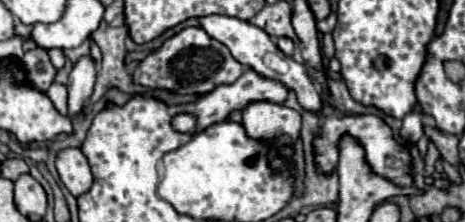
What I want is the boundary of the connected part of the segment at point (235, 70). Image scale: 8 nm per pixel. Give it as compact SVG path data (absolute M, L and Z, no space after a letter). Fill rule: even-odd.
M184 28L180 34L166 40L160 50L140 62L138 70L134 72L134 82L150 88L172 90L178 94L200 96L220 84L236 82L242 72L244 66L230 56L224 44L210 38L202 28Z

